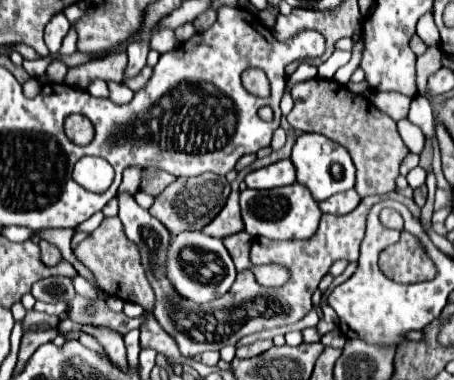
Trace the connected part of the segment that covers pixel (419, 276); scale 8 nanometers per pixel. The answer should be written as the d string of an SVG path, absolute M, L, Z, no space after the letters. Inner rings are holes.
M401 233L401 239L381 253L381 271L399 283L427 281L427 273L437 273L419 239L409 233Z

